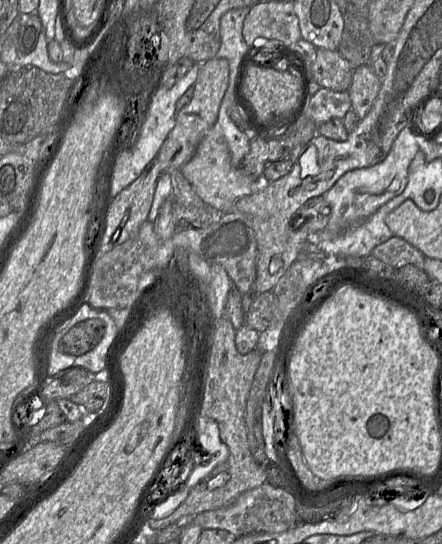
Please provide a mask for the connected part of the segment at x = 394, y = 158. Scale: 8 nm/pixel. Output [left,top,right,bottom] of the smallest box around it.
[322,125,419,233]

